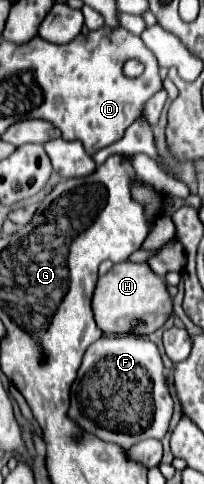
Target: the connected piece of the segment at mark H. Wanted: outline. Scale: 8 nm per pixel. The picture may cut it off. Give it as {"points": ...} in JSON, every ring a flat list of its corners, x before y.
{"points":[[119,262,99,278,93,296,95,322,103,334,141,334,147,336,159,330,173,314,173,296,167,290,165,278,155,274,147,262]]}

